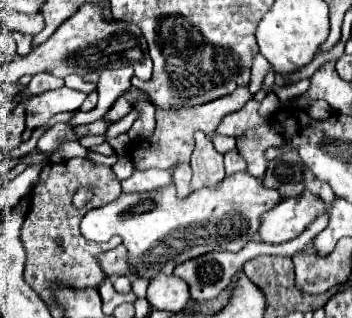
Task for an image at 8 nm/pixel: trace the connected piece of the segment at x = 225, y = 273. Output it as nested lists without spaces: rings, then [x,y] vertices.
[[[326,208],[326,212],[320,214],[298,238],[294,238],[294,240],[290,240],[290,242],[286,242],[286,244],[270,246],[270,244],[264,244],[264,242],[260,242],[260,240],[252,240],[252,242],[248,242],[248,244],[246,244],[240,252],[236,252],[236,254],[226,252],[226,250],[212,250],[212,252],[208,252],[208,254],[202,254],[200,258],[192,258],[192,260],[182,262],[180,266],[176,266],[174,276],[182,278],[182,280],[188,284],[192,298],[196,298],[196,300],[212,300],[212,298],[218,298],[218,296],[230,286],[234,274],[236,274],[250,258],[262,256],[262,254],[292,256],[296,250],[302,250],[308,242],[312,242],[312,238],[316,238],[316,234],[320,234],[320,230],[324,230],[324,226],[328,226],[328,208]]]

